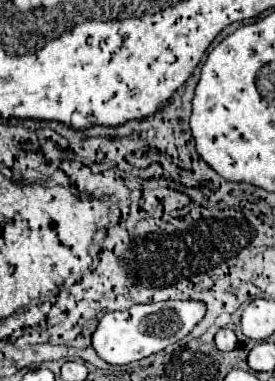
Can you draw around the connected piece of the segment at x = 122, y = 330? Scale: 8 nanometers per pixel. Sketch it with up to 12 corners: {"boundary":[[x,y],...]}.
{"boundary":[[196,300],[106,312],[96,354],[130,364],[182,340],[202,320]]}

